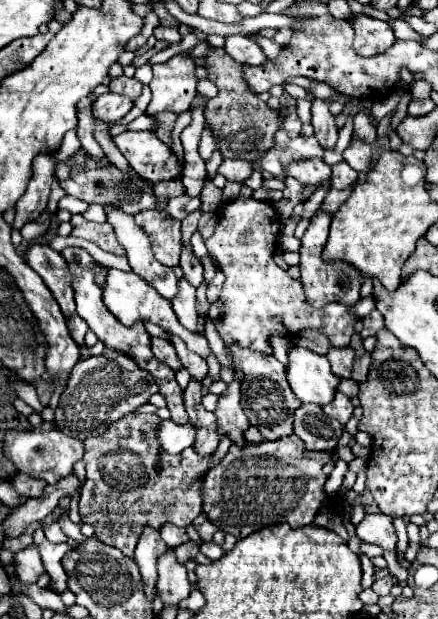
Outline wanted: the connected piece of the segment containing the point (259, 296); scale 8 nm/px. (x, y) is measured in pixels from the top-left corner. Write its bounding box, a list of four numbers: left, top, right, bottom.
[206,195,358,355]

